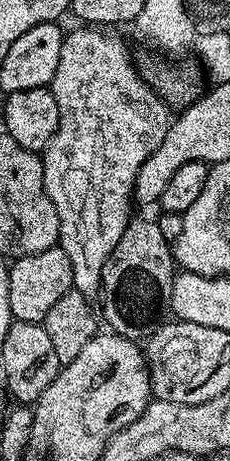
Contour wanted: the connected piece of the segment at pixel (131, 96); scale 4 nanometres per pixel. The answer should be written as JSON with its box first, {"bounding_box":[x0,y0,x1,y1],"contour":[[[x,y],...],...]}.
{"bounding_box":[40,27,171,287],"contour":[[[101,27],[77,28],[81,29],[65,33],[63,51],[59,51],[59,67],[55,67],[51,86],[55,103],[59,103],[59,127],[40,158],[45,190],[51,195],[51,203],[55,203],[61,220],[59,248],[71,259],[76,280],[81,282],[89,277],[95,287],[101,282],[103,263],[107,263],[111,251],[115,251],[115,243],[119,243],[119,235],[129,226],[135,175],[139,175],[139,167],[147,163],[151,151],[163,143],[171,109],[152,84],[141,78],[128,47],[113,34],[116,32]]]}

